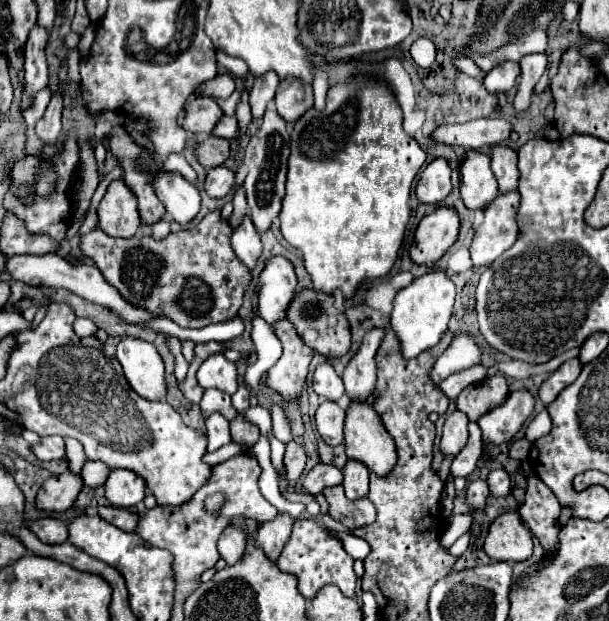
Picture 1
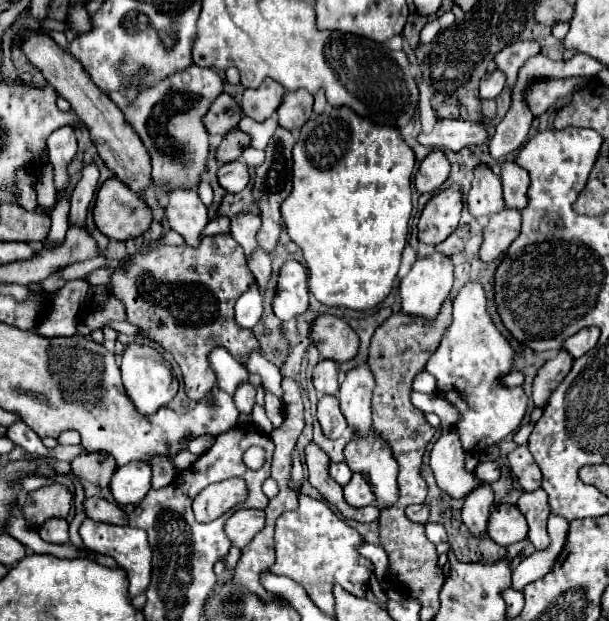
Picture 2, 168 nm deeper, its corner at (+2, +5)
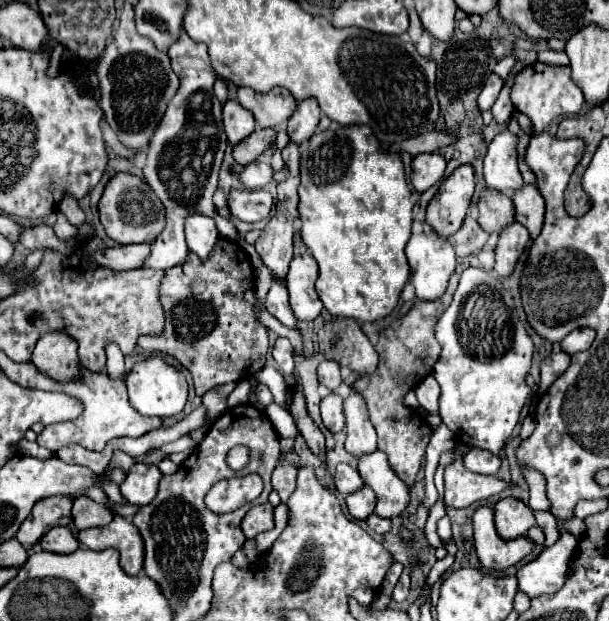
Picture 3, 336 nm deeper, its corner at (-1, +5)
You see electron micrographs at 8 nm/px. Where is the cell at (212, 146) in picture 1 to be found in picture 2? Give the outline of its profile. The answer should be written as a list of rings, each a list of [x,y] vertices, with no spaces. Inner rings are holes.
[[[230,130],[230,134],[226,134],[222,144],[216,148],[216,160],[220,164],[238,160],[242,154],[242,148],[246,148],[248,144],[250,144],[250,136],[246,136],[240,130]]]

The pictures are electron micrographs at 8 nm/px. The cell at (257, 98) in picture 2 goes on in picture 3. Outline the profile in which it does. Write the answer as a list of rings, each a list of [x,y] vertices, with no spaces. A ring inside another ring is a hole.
[[[237,88],[237,100],[255,116],[261,128],[275,128],[287,122],[297,108],[297,100],[285,88],[275,88],[267,94],[259,94],[251,88]]]

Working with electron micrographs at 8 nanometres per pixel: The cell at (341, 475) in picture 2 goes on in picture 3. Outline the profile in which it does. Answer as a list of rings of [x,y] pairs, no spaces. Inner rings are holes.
[[[339,464],[337,472],[335,472],[335,486],[343,496],[347,496],[347,494],[353,494],[353,492],[361,490],[363,488],[363,480],[361,480],[359,472],[353,466]]]

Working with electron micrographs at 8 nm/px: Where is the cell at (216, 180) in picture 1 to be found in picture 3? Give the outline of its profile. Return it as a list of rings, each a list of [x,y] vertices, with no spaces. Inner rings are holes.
[[[255,160],[249,166],[243,168],[241,172],[241,180],[245,184],[245,188],[263,188],[267,182],[273,180],[273,168],[267,160]]]

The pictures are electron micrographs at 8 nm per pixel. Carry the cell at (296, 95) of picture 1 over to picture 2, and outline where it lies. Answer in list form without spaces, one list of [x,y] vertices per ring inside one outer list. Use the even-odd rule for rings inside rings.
[[[308,90],[286,92],[282,98],[282,104],[276,110],[280,126],[284,126],[286,130],[300,128],[312,116],[312,104],[314,104],[314,98]]]

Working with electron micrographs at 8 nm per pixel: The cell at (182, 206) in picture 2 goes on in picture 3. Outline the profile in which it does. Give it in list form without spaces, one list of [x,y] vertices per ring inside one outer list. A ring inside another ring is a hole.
[[[203,216],[187,218],[185,236],[187,236],[189,250],[195,252],[201,260],[209,258],[211,250],[215,248],[217,240],[219,240],[219,232],[215,228],[215,222],[211,222],[211,218],[203,218]]]

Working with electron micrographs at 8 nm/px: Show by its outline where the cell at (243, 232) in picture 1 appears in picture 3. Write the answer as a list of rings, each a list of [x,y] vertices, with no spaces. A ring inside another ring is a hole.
[[[275,282],[275,284],[271,286],[271,290],[269,290],[269,294],[267,294],[265,304],[267,304],[267,310],[269,310],[281,324],[285,324],[287,328],[297,330],[297,318],[295,318],[291,306],[289,306],[289,296],[287,296],[285,284]]]

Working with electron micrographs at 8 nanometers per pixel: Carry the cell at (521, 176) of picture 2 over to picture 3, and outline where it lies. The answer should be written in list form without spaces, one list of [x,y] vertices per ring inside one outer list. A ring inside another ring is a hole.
[[[525,184],[525,188],[519,194],[513,194],[513,204],[517,212],[517,222],[521,222],[531,232],[531,238],[537,238],[545,218],[545,200],[539,194],[539,190],[535,186]]]

